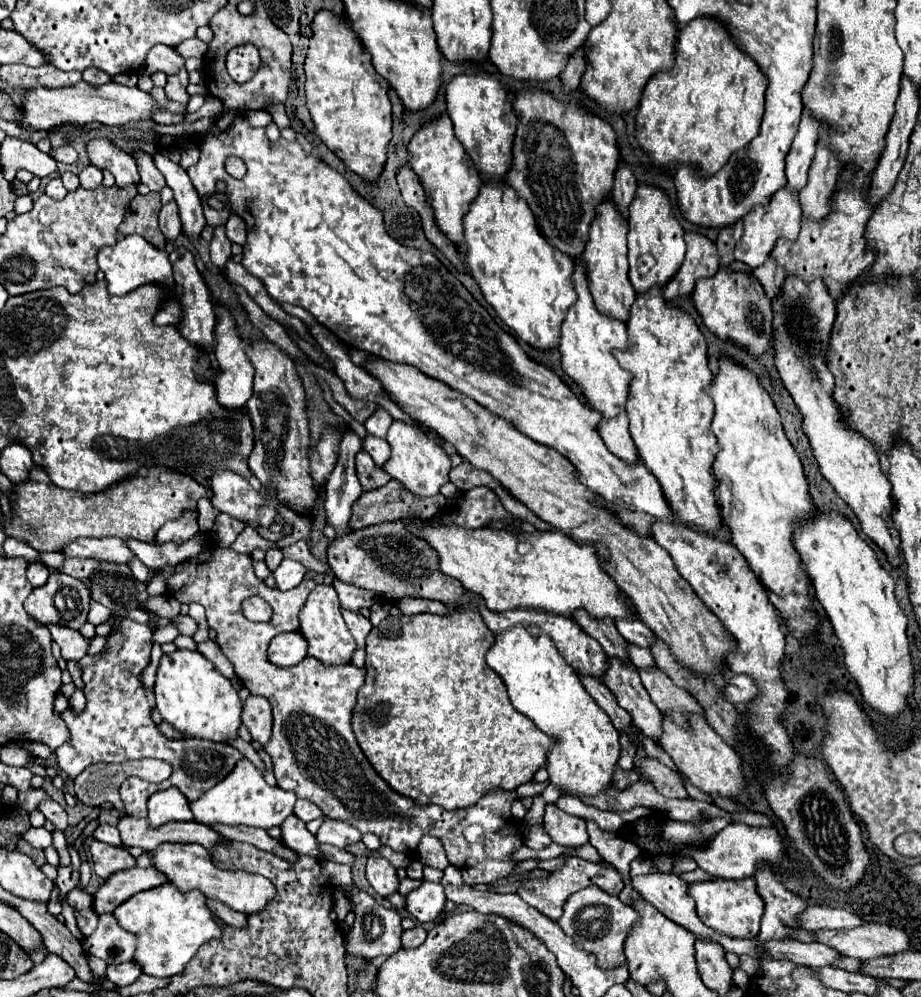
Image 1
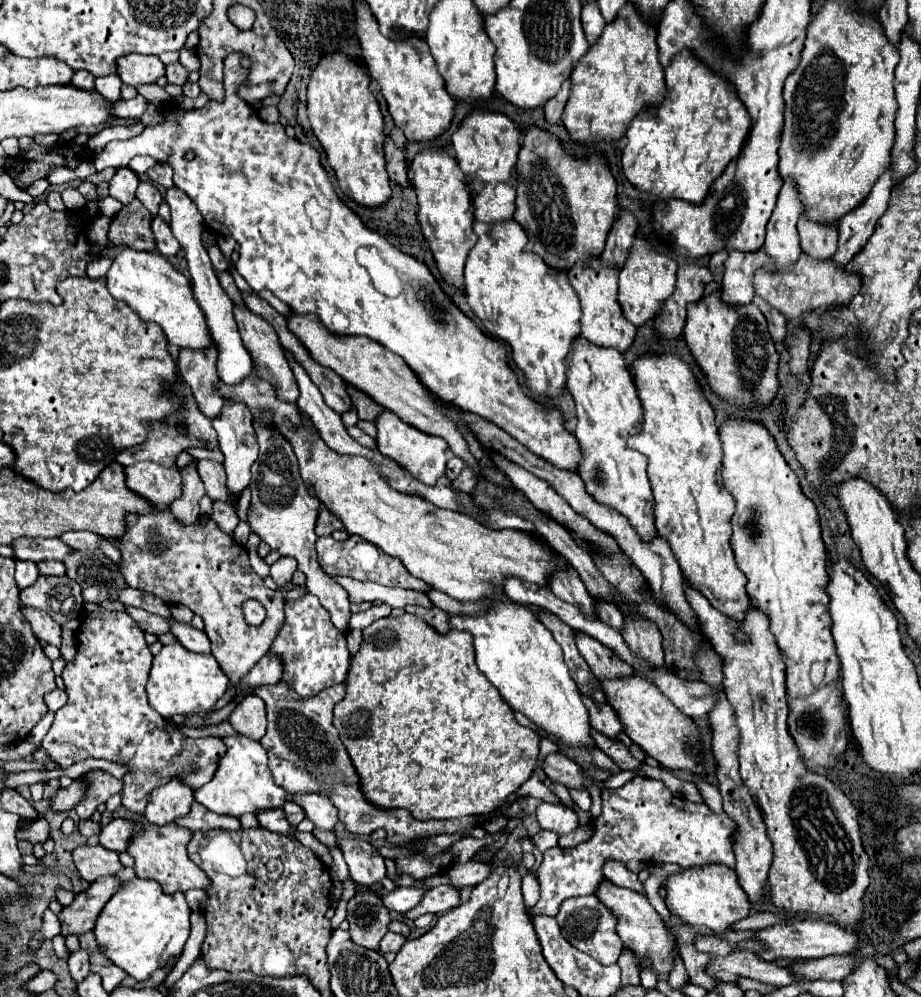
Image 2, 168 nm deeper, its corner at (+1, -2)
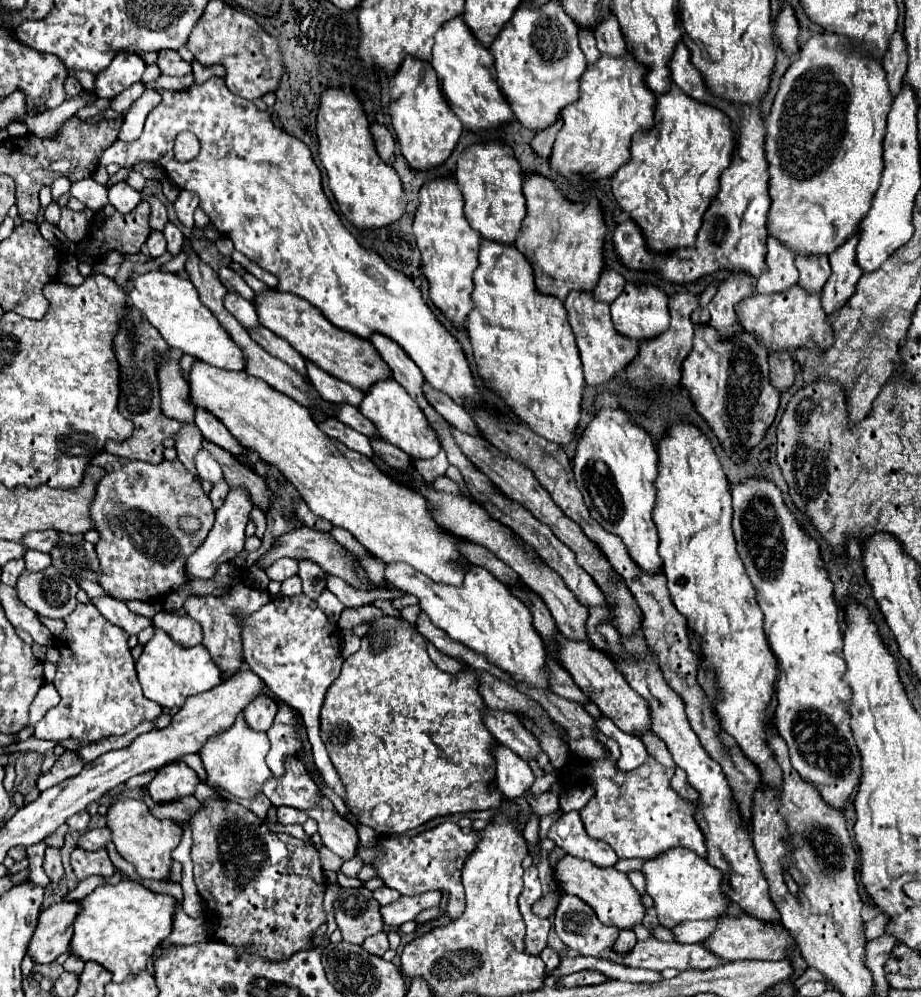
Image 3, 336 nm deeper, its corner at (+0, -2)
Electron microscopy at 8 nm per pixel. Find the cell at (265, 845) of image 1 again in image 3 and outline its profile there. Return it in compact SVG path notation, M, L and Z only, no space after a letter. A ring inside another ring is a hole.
M145 790L145 804L151 806L151 814L161 818L161 820L173 820L173 822L187 822L191 820L199 810L201 810L201 802L193 796L193 798L181 798L181 802L169 802L169 806L153 806L149 802L149 794Z

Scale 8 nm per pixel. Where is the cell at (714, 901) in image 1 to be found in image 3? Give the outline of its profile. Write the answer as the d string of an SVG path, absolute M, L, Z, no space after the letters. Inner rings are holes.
M677 848L669 850L669 854L663 854L659 860L647 860L643 864L643 874L647 878L647 894L653 898L659 922L665 928L675 928L689 920L715 920L727 912L729 898L721 890L725 882L723 872L691 850Z

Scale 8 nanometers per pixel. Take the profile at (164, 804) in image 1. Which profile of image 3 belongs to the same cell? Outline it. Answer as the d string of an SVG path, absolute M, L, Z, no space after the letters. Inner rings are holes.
M177 762L163 766L147 790L155 804L167 804L185 796L193 796L199 782L199 776L185 762Z

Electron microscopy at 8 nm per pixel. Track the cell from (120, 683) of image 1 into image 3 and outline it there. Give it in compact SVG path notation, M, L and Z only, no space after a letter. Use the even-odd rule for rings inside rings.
M77 604L73 614L65 618L65 630L55 638L63 660L57 666L53 684L61 702L35 724L35 736L39 740L61 744L73 738L79 746L89 746L107 736L123 736L141 722L155 722L157 716L161 716L163 708L145 698L141 690L135 668L137 662L127 640L129 634L105 620L93 604Z

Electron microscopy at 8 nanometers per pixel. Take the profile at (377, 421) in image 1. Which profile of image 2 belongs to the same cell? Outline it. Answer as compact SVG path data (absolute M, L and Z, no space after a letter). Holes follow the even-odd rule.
M348 386L346 390L348 390L348 394L350 394L352 404L354 404L356 410L358 410L358 418L360 418L360 420L374 420L374 418L384 410L384 408L380 408L368 394L356 390L354 386Z

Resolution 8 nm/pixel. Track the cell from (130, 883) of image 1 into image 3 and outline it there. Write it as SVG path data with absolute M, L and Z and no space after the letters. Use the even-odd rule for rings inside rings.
M59 902L41 912L37 930L33 934L33 942L29 942L29 954L35 962L47 964L53 962L59 954L69 952L69 944L73 938L73 922L81 912L79 902Z

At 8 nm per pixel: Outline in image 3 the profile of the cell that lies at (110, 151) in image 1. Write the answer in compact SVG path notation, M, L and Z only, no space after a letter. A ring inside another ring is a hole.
M117 182L109 188L109 202L123 214L131 212L139 202L141 202L141 194L137 190L133 190L127 182Z

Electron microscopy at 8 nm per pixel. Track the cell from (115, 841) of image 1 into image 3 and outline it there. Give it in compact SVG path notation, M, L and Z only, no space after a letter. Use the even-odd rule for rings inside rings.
M83 810L83 812L77 812L73 818L69 818L67 824L69 824L73 830L85 832L85 830L89 830L89 820L91 820L91 816Z

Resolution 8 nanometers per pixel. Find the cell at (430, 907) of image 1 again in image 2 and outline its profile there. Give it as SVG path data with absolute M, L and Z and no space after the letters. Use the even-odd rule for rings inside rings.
M394 888L392 892L382 896L382 902L388 910L402 914L402 912L408 912L410 908L418 906L422 894L424 894L424 890L418 890L418 888Z

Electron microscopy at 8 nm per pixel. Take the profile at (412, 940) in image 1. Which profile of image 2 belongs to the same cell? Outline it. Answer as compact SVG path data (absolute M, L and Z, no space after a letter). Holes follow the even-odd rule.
M388 932L388 934L380 940L380 952L382 952L382 954L386 954L386 952L398 952L404 942L406 942L406 938L404 938L402 934Z

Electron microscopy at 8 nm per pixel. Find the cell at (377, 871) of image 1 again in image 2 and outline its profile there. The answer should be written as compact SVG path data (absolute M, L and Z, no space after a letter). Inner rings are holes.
M342 836L336 840L356 884L374 884L386 876L384 858L360 836Z

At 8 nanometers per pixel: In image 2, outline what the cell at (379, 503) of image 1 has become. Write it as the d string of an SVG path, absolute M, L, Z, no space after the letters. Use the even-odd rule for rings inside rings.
M322 508L318 512L318 520L316 520L316 534L318 536L328 536L334 530L342 530L342 528L344 528L342 522L334 514L330 514L326 508Z

